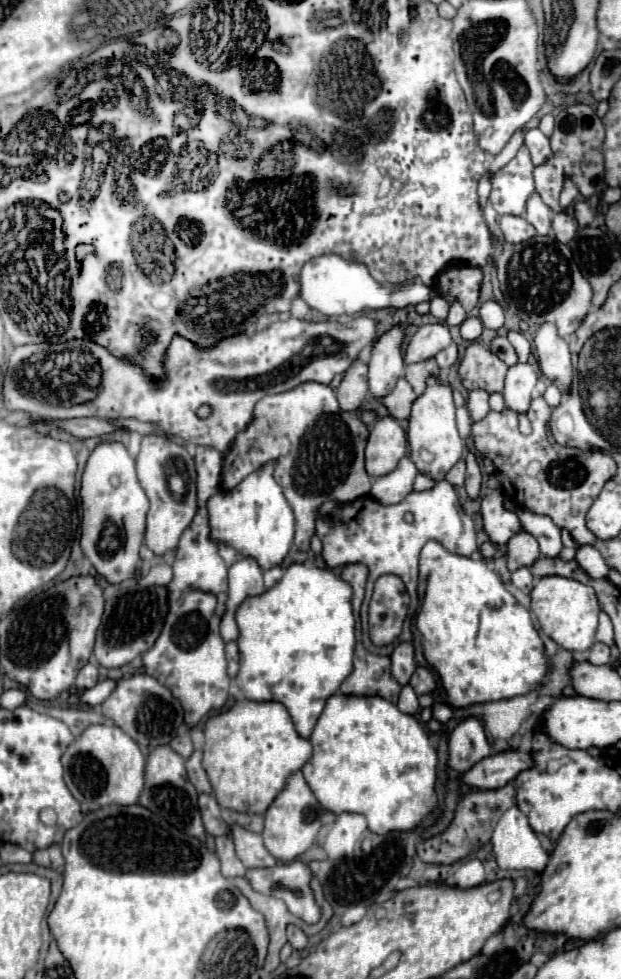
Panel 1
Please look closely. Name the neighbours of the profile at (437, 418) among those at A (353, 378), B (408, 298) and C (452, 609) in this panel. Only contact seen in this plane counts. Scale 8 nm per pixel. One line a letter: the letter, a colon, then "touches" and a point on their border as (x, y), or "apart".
A: apart
B: apart
C: apart

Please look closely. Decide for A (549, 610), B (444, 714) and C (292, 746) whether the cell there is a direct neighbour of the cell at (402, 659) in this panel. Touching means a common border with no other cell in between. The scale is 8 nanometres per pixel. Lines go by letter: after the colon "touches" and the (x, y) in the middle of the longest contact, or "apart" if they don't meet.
A: apart
B: apart
C: apart

